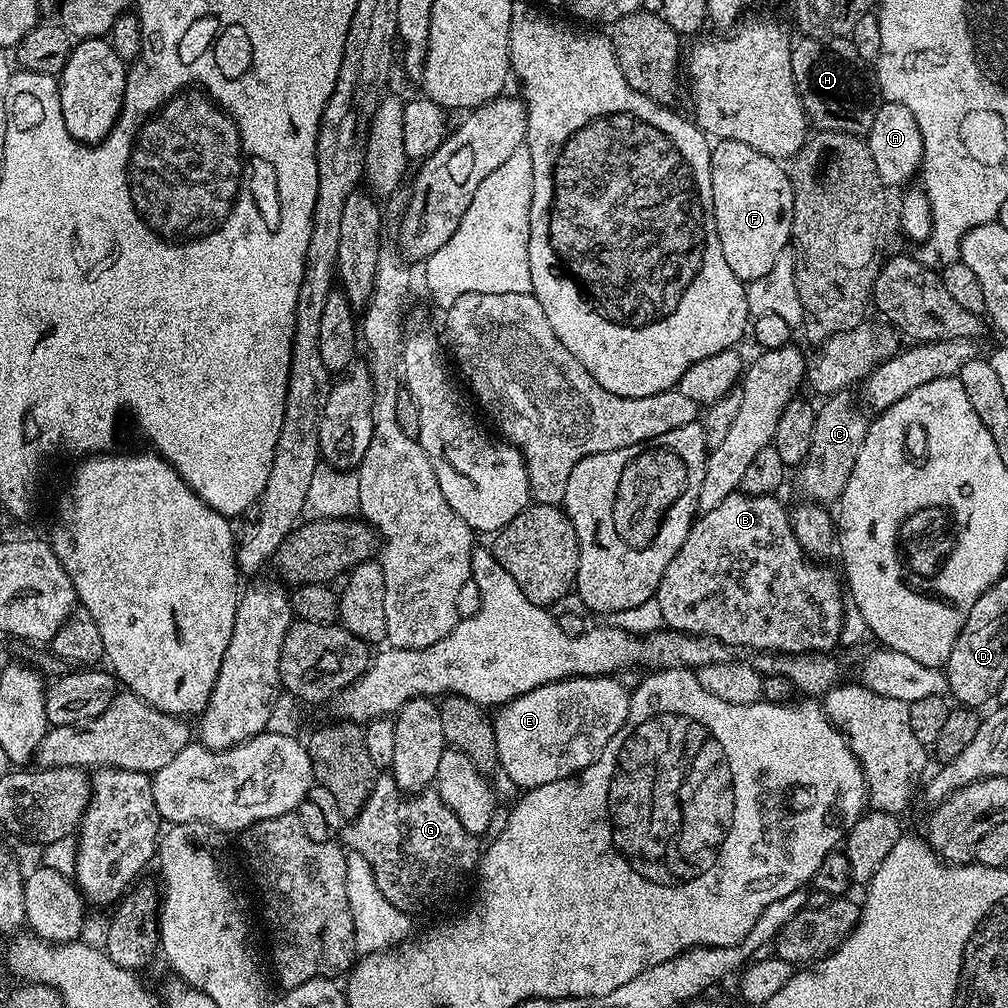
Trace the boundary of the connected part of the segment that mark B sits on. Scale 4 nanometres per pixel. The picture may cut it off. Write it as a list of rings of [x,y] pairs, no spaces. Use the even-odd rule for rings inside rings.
[[[737,490],[730,493],[726,498],[722,498],[722,502],[718,502],[718,506],[714,506],[714,510],[703,513],[693,523],[691,530],[686,534],[686,542],[682,542],[678,554],[674,554],[674,558],[670,558],[670,566],[666,566],[666,574],[662,578],[654,597],[662,610],[665,625],[671,631],[682,632],[689,636],[703,636],[732,650],[735,650],[735,648],[753,648],[753,653],[756,654],[779,654],[781,656],[828,654],[833,651],[832,647],[837,647],[840,644],[846,603],[846,592],[842,587],[841,577],[837,573],[836,577],[830,569],[824,568],[828,566],[823,563],[810,562],[809,557],[805,556],[802,546],[792,529],[789,509],[787,507],[783,508],[775,500],[776,498],[772,494],[750,496],[743,490]]]

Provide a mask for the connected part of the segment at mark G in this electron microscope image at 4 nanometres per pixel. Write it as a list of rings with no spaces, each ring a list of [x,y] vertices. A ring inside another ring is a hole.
[[[388,774],[375,777],[372,792],[362,810],[351,822],[343,825],[342,840],[351,851],[366,858],[376,879],[376,889],[404,914],[412,914],[415,908],[422,907],[427,900],[434,899],[439,892],[458,883],[467,872],[475,873],[482,855],[481,841],[471,836],[458,822],[458,818],[454,818],[454,812],[442,802],[435,790],[402,794],[400,787]]]

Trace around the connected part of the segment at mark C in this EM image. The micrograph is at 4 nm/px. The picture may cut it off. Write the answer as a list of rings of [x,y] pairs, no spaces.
[[[845,390],[837,392],[823,401],[824,405],[819,405],[814,430],[810,438],[810,450],[808,457],[804,459],[803,464],[799,465],[800,472],[800,492],[805,501],[814,504],[823,504],[825,506],[839,501],[842,490],[846,490],[846,482],[850,482],[850,474],[854,470],[854,462],[858,462],[858,450],[862,450],[862,442],[868,433],[870,423],[869,417],[864,417],[860,413],[861,405],[852,401],[851,391]]]

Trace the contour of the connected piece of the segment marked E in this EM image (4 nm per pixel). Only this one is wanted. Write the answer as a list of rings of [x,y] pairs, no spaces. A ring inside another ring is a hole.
[[[611,675],[574,676],[558,680],[555,684],[543,684],[541,688],[530,690],[495,713],[492,721],[496,749],[500,759],[499,771],[505,772],[516,783],[517,789],[527,790],[546,786],[546,782],[558,782],[570,778],[590,766],[602,754],[606,742],[618,734],[618,730],[628,717],[629,689],[623,688]]]

